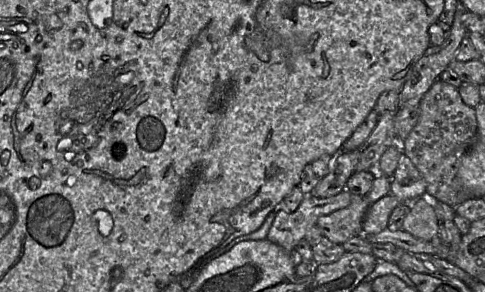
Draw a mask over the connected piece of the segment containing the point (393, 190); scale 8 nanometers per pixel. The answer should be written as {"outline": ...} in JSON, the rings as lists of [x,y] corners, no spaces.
{"outline":[[[400,156],[398,166],[391,177],[390,194],[402,201],[415,200],[426,192],[426,181],[409,157]]]}

